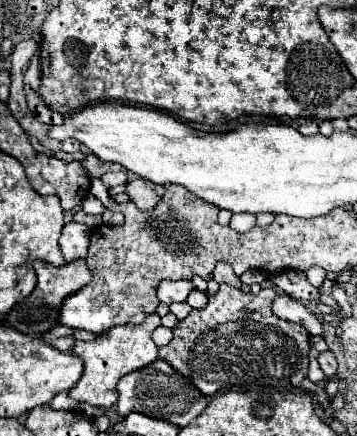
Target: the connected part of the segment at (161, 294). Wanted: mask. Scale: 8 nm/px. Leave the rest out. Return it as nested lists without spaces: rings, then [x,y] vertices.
[[[161,281],[157,289],[157,297],[161,303],[171,305],[175,301],[185,301],[193,289],[195,285],[191,281]]]

